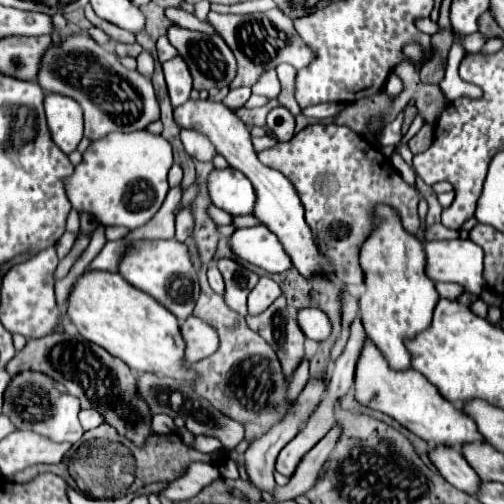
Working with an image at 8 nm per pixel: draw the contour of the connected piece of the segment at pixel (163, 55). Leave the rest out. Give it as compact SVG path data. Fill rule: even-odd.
M166 36L158 38L158 60L160 60L160 62L166 62L166 60L172 60L174 56L178 56L178 52L176 52L176 48L168 42L168 38L166 38Z

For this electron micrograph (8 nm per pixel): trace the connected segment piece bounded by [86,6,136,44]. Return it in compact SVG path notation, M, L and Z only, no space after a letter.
M90 6L86 8L86 18L88 18L94 26L98 26L100 30L104 30L104 32L114 40L114 42L124 42L124 44L134 44L134 42L136 42L136 38L134 38L130 32L126 32L126 30L122 30L122 28L110 24L110 22L98 18Z

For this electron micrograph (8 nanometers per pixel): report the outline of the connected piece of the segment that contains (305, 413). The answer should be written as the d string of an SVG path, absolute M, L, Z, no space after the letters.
M310 380L310 382L304 386L304 390L300 392L294 410L292 410L290 414L286 414L284 420L282 420L280 424L276 424L268 434L264 434L258 442L254 442L254 446L250 446L250 448L246 450L244 458L246 458L246 464L248 464L248 478L250 478L250 482L256 484L262 492L272 490L272 488L276 486L276 484L274 484L274 476L272 476L272 474L274 474L276 456L278 456L278 452L298 434L298 430L302 428L302 424L308 420L308 416L312 414L312 408L316 406L316 402L320 402L324 388L326 388L326 380L320 380L320 382L312 382L312 380Z

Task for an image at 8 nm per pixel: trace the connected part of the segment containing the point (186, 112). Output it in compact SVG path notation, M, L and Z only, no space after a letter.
M188 100L186 104L174 108L174 120L180 128L196 130L196 132L208 136L210 142L216 146L218 154L222 154L232 168L240 170L246 178L250 178L250 182L254 184L256 196L258 196L254 212L262 220L262 224L268 226L280 238L284 250L290 254L290 258L294 262L294 268L300 270L300 274L308 280L328 278L334 282L336 280L334 266L332 266L332 262L328 262L328 258L324 258L324 254L320 254L320 250L314 242L312 230L304 220L304 208L296 194L296 188L292 186L292 182L288 182L288 178L284 178L284 174L264 166L256 158L252 142L250 142L248 126L242 120L238 120L238 116L232 110L228 110L228 106L216 104L210 100L198 100L198 102Z

